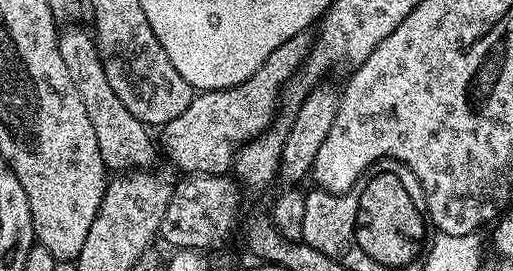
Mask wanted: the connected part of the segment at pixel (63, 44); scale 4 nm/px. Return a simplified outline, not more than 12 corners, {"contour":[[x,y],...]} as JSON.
{"contour":[[86,28],[57,37],[106,168],[148,168],[146,124],[115,97]]}

